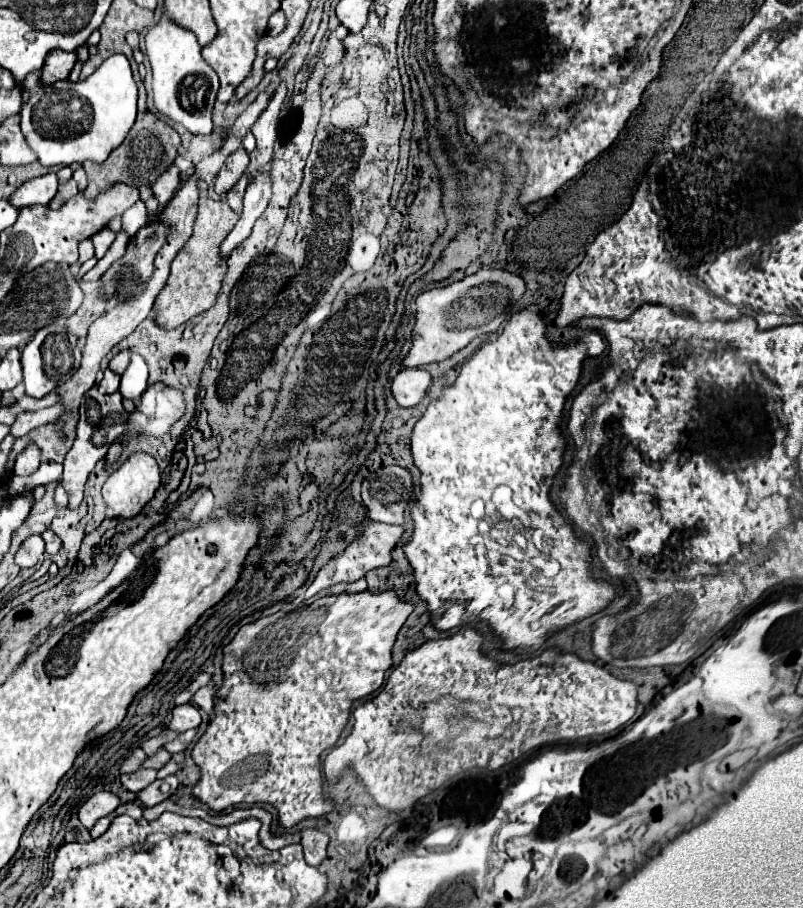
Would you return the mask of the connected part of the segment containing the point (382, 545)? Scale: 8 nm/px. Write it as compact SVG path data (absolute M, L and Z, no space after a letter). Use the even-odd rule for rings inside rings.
M370 522L366 528L362 528L358 532L358 536L342 552L338 552L336 556L332 556L332 560L326 566L320 568L320 572L314 578L314 582L306 590L306 598L314 596L318 590L328 588L332 584L338 584L338 582L356 582L368 570L374 570L374 568L380 568L380 566L388 566L392 562L390 552L400 542L402 534L404 534L404 528L402 526L390 526L390 524Z

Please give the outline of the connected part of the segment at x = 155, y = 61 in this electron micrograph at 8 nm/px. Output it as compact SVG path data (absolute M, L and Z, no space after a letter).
M162 14L158 24L154 24L146 34L146 56L152 66L152 92L156 108L170 120L186 126L192 134L212 132L212 106L216 100L218 84L216 72L204 62L200 54L200 44L188 28L170 22L170 16Z

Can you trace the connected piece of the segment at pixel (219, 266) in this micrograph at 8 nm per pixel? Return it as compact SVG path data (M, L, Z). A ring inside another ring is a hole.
M204 180L198 182L198 194L200 194L198 214L196 214L196 222L192 228L192 236L188 238L186 246L174 258L168 282L164 284L162 294L158 294L158 300L154 302L154 308L152 308L156 326L164 330L178 328L186 320L208 310L214 304L216 294L220 292L220 284L226 274L226 260L224 262L220 260L218 246L238 222L238 214L226 202L212 200L208 196L208 184Z

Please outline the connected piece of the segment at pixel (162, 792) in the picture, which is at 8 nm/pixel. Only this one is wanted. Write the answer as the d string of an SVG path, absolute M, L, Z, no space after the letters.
M166 776L162 780L154 780L146 788L142 788L136 796L144 806L156 806L158 802L170 798L178 788L178 778L176 776Z

